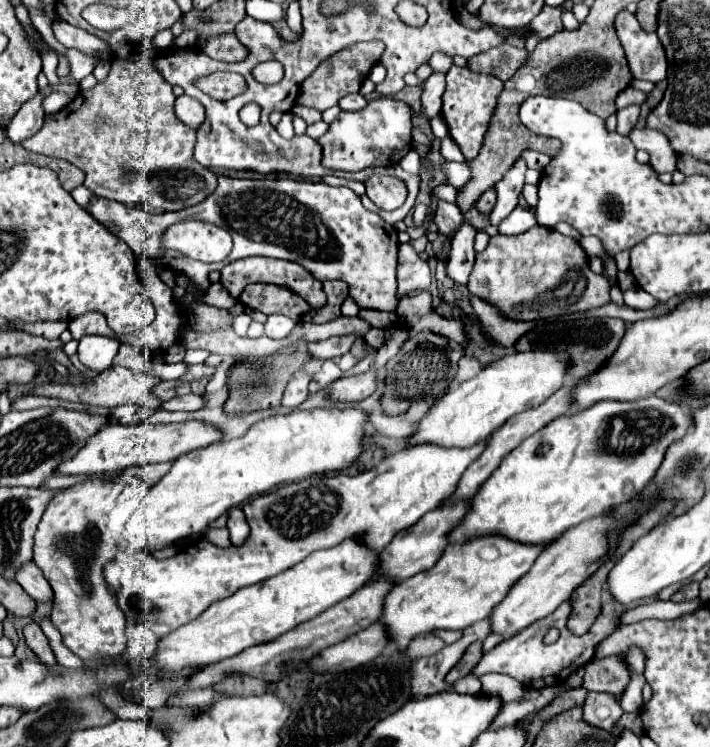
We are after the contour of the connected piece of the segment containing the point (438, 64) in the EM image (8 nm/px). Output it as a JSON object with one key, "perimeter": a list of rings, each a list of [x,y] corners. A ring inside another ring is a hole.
{"perimeter":[[[438,51],[438,53],[434,53],[434,55],[430,57],[430,65],[432,65],[434,71],[446,73],[446,71],[452,67],[452,57],[446,55],[446,53],[442,53],[442,51]]]}

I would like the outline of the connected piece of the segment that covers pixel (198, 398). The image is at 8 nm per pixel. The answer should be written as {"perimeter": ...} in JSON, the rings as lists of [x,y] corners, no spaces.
{"perimeter":[[[188,393],[188,395],[182,395],[182,397],[174,397],[170,401],[164,401],[162,409],[168,409],[168,411],[198,411],[204,405],[206,405],[204,395]]]}

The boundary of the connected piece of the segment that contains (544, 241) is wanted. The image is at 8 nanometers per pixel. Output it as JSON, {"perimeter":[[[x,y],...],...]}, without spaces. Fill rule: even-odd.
{"perimeter":[[[540,225],[516,237],[502,237],[502,235],[490,237],[488,247],[480,255],[476,255],[476,265],[468,281],[468,291],[480,297],[482,301],[494,305],[502,317],[512,321],[546,321],[558,315],[598,309],[610,303],[608,279],[590,271],[586,253],[578,245],[578,241],[564,237],[552,229],[544,229]]]}

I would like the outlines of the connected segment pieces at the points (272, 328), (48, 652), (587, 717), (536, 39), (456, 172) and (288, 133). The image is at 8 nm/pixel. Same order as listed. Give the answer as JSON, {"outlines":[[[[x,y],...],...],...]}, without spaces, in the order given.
{"outlines":[[[[270,315],[266,321],[266,335],[270,339],[284,339],[294,329],[294,321],[284,315]]],[[[30,623],[24,627],[24,639],[26,639],[26,645],[36,653],[36,657],[40,661],[44,661],[44,665],[56,665],[56,657],[54,657],[54,651],[48,643],[48,637],[42,633],[40,625],[36,623]]],[[[588,693],[584,703],[584,721],[588,725],[596,725],[600,729],[612,729],[614,723],[622,717],[620,703],[606,693]]],[[[544,7],[542,13],[528,25],[530,35],[528,35],[528,51],[532,53],[532,49],[544,39],[550,37],[552,33],[558,33],[562,29],[562,21],[560,21],[560,9],[554,7]]],[[[446,163],[444,165],[444,171],[448,175],[448,181],[452,187],[456,187],[459,191],[472,179],[472,171],[468,167],[468,163]]],[[[284,113],[282,119],[280,119],[280,123],[276,125],[276,129],[278,129],[278,133],[280,133],[282,137],[292,139],[292,137],[294,137],[294,129],[292,129],[292,113]]]]}

